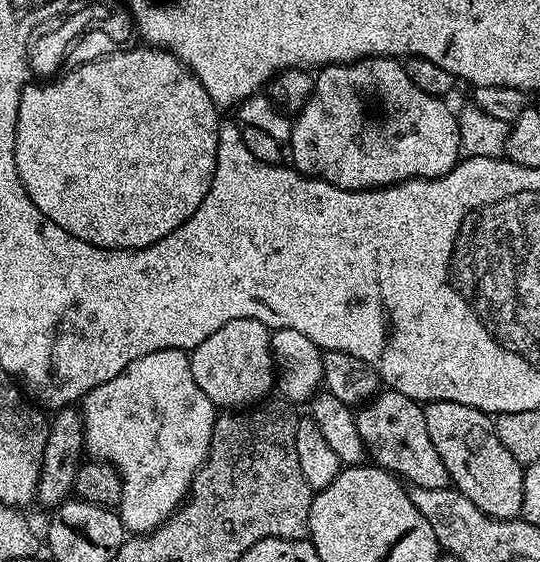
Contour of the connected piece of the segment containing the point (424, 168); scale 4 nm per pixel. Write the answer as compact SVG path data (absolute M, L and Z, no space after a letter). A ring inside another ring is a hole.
M366 57L360 61L348 61L345 65L324 65L314 74L315 86L303 110L294 118L289 142L289 161L306 177L319 177L342 189L381 189L384 185L396 185L402 181L415 181L419 177L443 177L461 160L459 151L459 119L442 97L426 94L414 86L406 75L404 66L393 57Z

